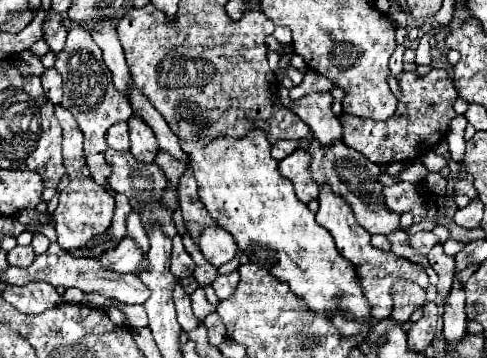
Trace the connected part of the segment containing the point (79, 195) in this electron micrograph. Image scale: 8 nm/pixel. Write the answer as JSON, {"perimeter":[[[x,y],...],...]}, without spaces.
{"perimeter":[[[55,107],[55,115],[57,115],[61,129],[63,129],[63,159],[65,159],[65,169],[71,177],[71,183],[59,193],[59,207],[55,209],[55,231],[57,231],[57,243],[63,249],[71,251],[71,249],[83,247],[85,241],[103,233],[111,225],[115,211],[115,200],[109,191],[101,189],[89,177],[87,165],[85,165],[83,133],[79,131],[75,117],[65,107]]]}

